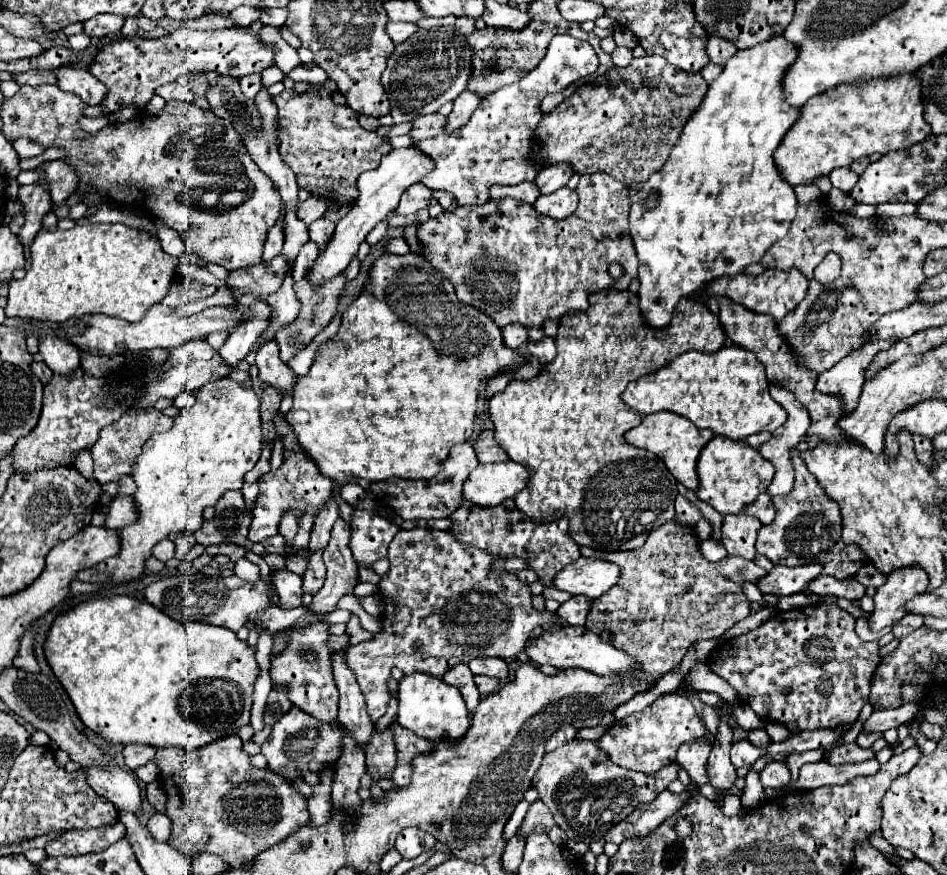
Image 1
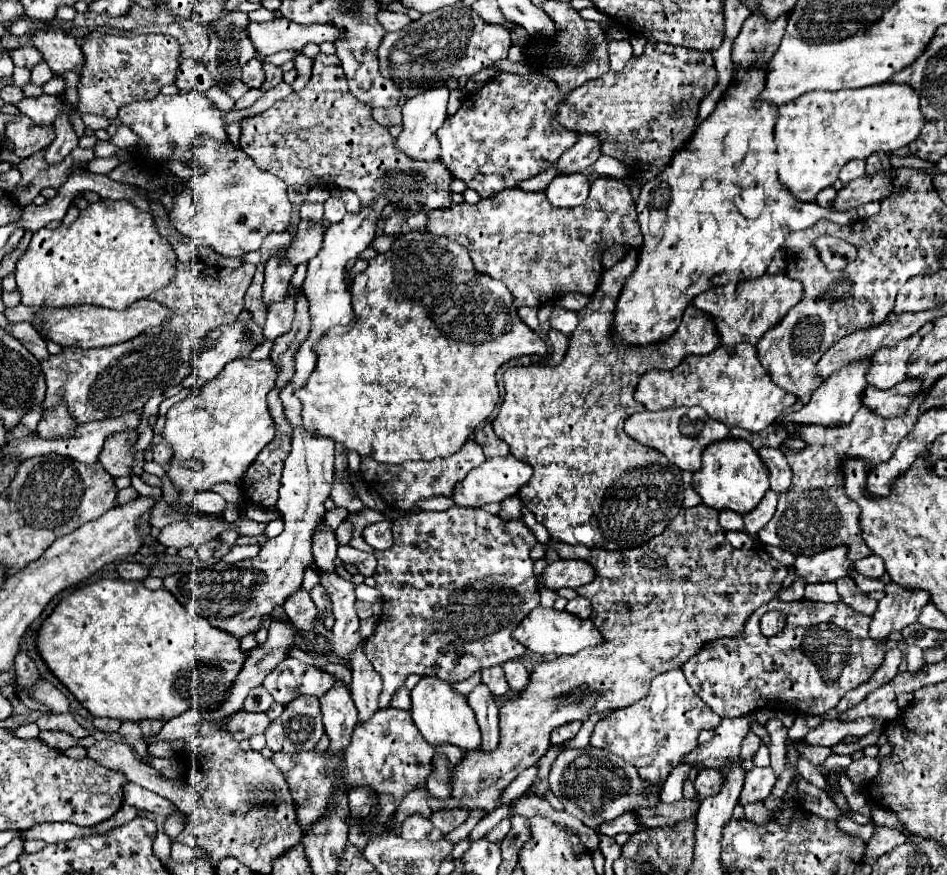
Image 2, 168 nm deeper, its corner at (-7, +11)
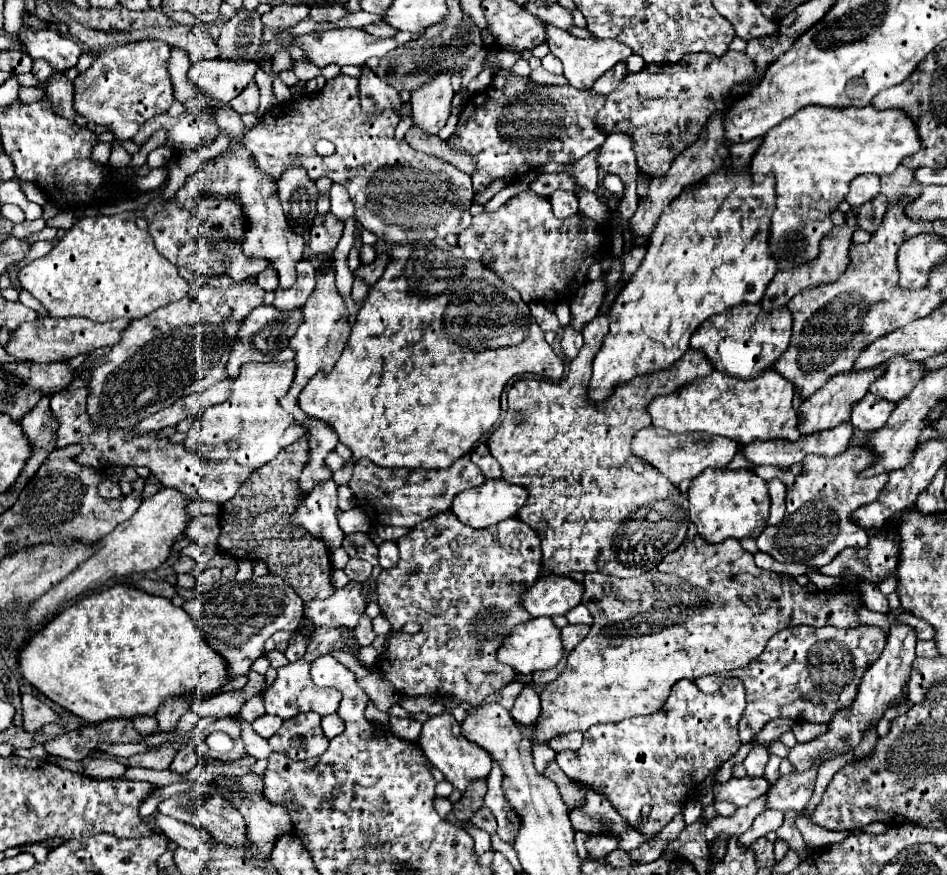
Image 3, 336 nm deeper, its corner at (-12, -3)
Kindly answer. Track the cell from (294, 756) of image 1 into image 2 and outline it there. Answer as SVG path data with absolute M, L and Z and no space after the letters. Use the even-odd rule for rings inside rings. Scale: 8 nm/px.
M295 698L295 702L289 702L283 714L267 726L265 738L273 752L295 754L315 748L323 730L319 698Z

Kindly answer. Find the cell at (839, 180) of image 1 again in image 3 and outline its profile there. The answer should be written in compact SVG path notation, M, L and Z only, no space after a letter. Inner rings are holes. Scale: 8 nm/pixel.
M872 174L856 176L856 180L852 180L852 184L850 184L850 192L846 196L846 202L852 208L858 208L864 202L872 200L878 192L880 192L880 178L878 176L872 176Z

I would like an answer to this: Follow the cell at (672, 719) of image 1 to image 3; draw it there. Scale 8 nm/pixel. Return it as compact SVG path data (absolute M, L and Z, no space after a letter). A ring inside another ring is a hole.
M738 678L726 680L722 690L710 696L702 694L692 680L680 680L680 684L672 686L672 692L660 712L652 716L628 718L616 724L596 724L584 734L584 744L578 752L558 752L556 762L566 776L600 788L630 826L640 830L646 838L652 838L678 812L684 810L690 790L694 790L712 770L738 752L742 742L738 738L736 724L744 708L744 686Z

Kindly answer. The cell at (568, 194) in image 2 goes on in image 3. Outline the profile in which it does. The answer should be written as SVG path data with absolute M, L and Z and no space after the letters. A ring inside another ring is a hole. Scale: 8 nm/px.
M558 190L550 196L550 204L552 204L552 210L558 218L568 218L568 216L578 214L578 198L574 192Z

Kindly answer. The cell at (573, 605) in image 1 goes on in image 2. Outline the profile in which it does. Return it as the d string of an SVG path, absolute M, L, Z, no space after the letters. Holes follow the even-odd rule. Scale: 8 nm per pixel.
M577 596L577 598L573 598L573 600L569 600L569 602L567 602L565 610L567 610L569 614L575 614L575 616L579 616L579 618L587 620L587 618L591 616L591 602L587 602L587 598Z

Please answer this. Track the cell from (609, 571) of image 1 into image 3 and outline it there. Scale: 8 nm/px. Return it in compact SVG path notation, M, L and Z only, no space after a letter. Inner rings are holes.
M540 576L536 584L522 596L524 608L534 616L554 616L566 614L570 608L578 606L584 596L582 582L568 576Z

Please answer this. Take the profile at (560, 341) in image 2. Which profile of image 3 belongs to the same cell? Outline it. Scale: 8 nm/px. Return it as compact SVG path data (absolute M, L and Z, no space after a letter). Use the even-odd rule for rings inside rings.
M564 328L562 334L560 334L560 346L562 346L562 352L564 356L568 356L570 360L578 356L580 348L582 348L582 334L580 332L574 332L572 328Z

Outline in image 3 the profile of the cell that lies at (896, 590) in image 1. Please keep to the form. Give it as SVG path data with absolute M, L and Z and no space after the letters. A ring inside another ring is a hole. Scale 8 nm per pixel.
M890 610L888 618L892 618L892 628L888 632L888 642L884 652L880 654L880 658L866 670L866 674L862 676L860 688L858 688L858 696L856 702L850 708L844 708L840 712L836 712L836 716L830 720L830 730L826 734L822 734L820 738L806 742L806 744L796 744L790 754L788 760L794 764L796 772L804 772L812 766L812 762L818 758L818 754L822 750L832 752L832 750L848 750L858 746L858 742L862 740L862 732L870 726L870 724L878 724L878 720L882 718L882 714L888 710L888 706L898 700L902 696L902 688L904 682L908 680L910 672L912 672L912 662L916 658L914 654L914 646L918 642L914 628L904 626L902 622L898 622L898 616L902 614L902 610Z

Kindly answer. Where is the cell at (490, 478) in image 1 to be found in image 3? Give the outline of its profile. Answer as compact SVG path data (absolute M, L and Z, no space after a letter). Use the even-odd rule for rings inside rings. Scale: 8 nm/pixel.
M486 480L484 484L464 490L456 496L456 500L452 502L452 512L460 518L462 524L468 524L472 528L486 528L492 524L498 524L506 518L514 518L516 512L526 504L528 492L526 488L518 486L518 484L508 484L506 480Z

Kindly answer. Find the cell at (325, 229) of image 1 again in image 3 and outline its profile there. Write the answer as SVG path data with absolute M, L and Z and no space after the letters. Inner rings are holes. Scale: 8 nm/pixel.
M332 186L330 202L332 202L330 212L336 214L336 218L340 218L342 222L348 220L350 216L354 216L354 202L350 200L348 192L342 186Z

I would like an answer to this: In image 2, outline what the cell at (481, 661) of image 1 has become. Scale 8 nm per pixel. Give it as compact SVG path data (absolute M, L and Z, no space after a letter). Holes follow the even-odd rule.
M519 660L505 662L503 670L505 670L505 678L507 678L509 688L511 688L513 694L519 694L529 684L529 672L527 672L527 668Z

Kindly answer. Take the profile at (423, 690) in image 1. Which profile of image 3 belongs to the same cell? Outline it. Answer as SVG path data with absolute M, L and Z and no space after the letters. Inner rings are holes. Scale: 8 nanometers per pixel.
M450 712L430 716L422 726L422 734L420 734L418 744L424 750L424 754L428 756L428 760L432 760L432 764L436 764L436 768L446 776L446 780L454 788L458 788L460 792L464 792L464 788L472 780L486 778L492 768L490 756L480 746L472 744L466 736L462 736L462 726L456 722L456 718Z

